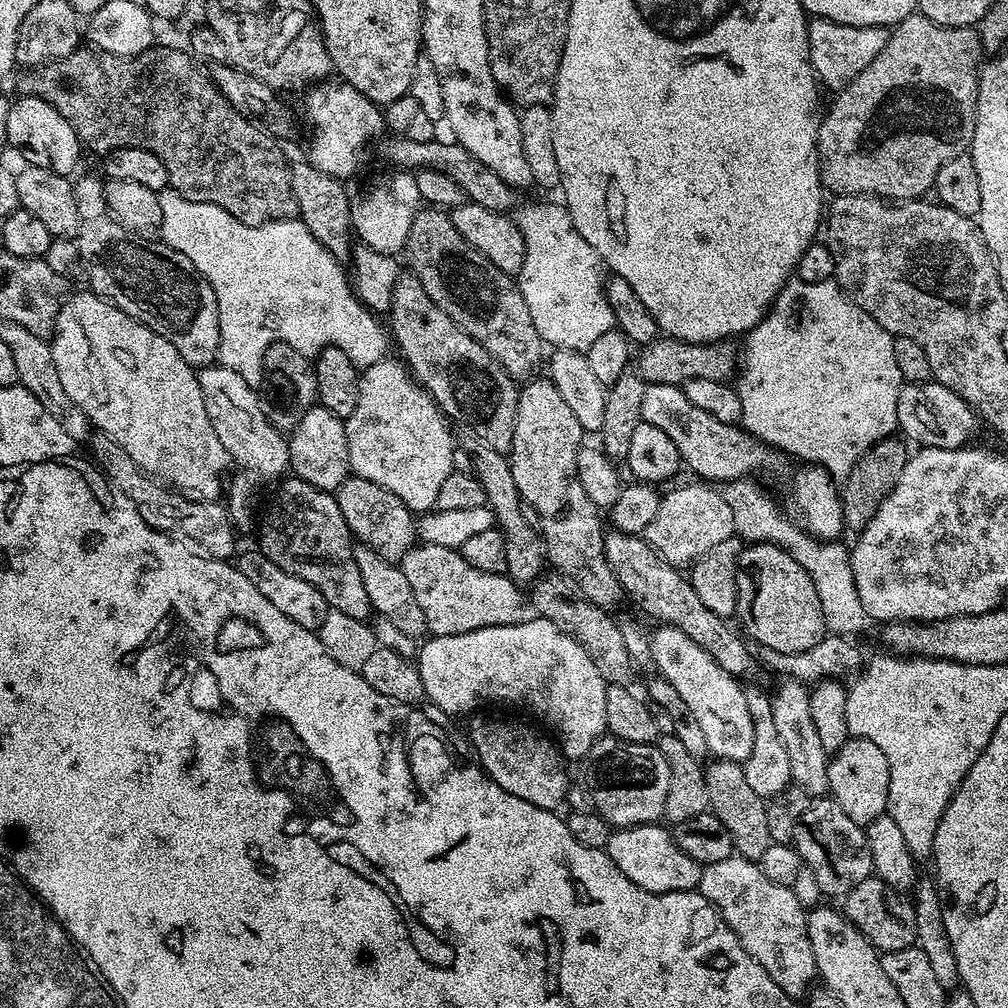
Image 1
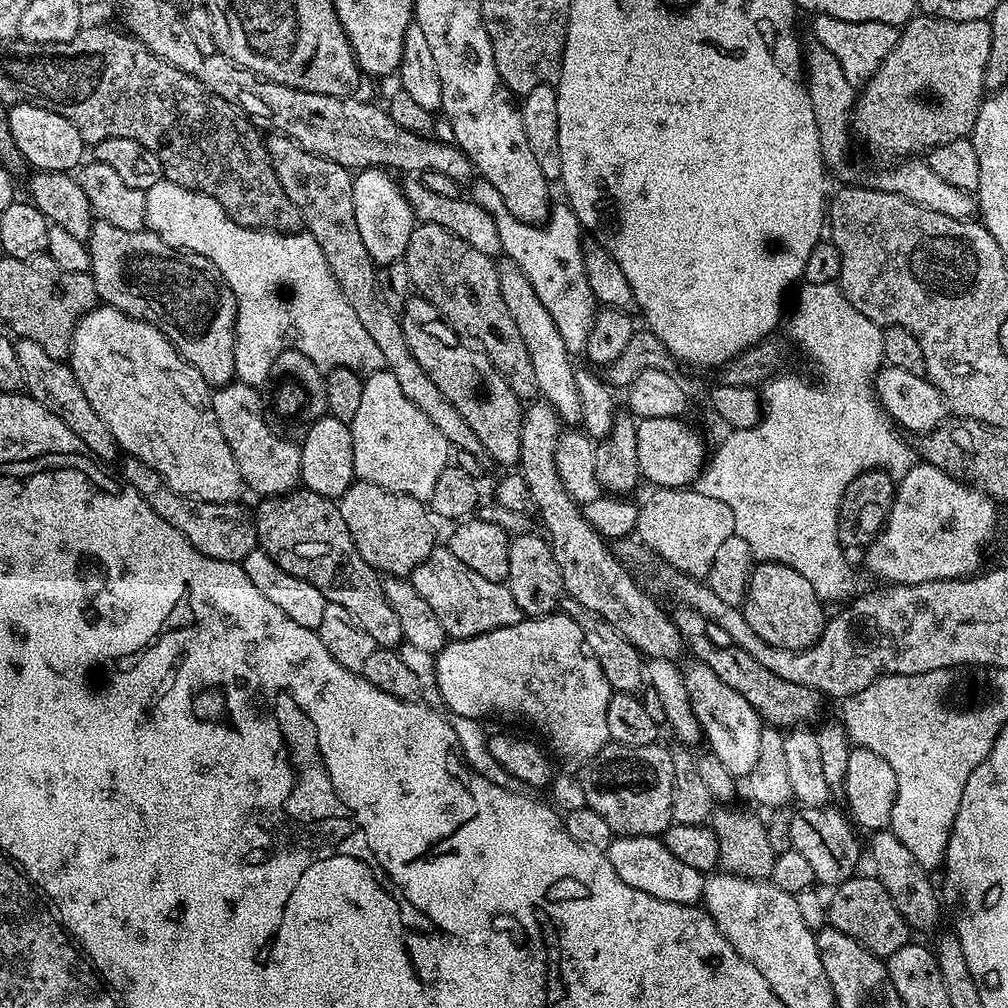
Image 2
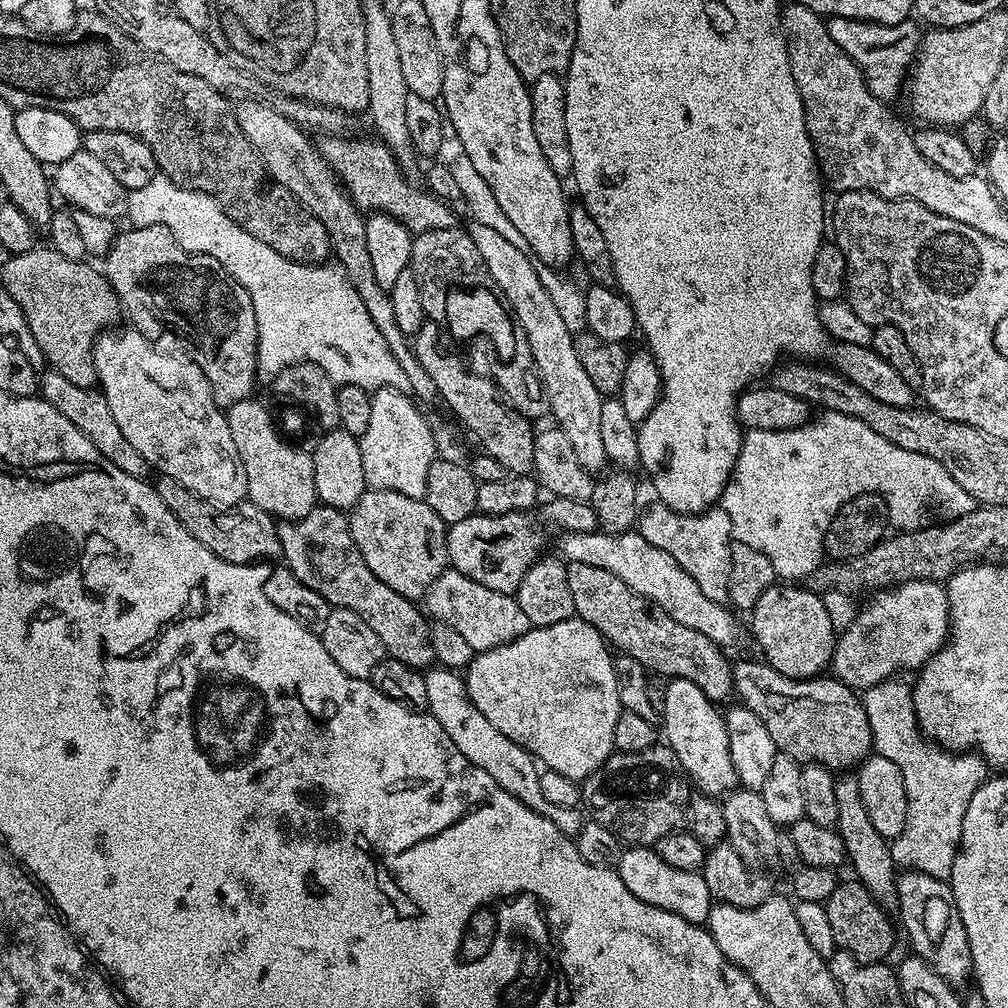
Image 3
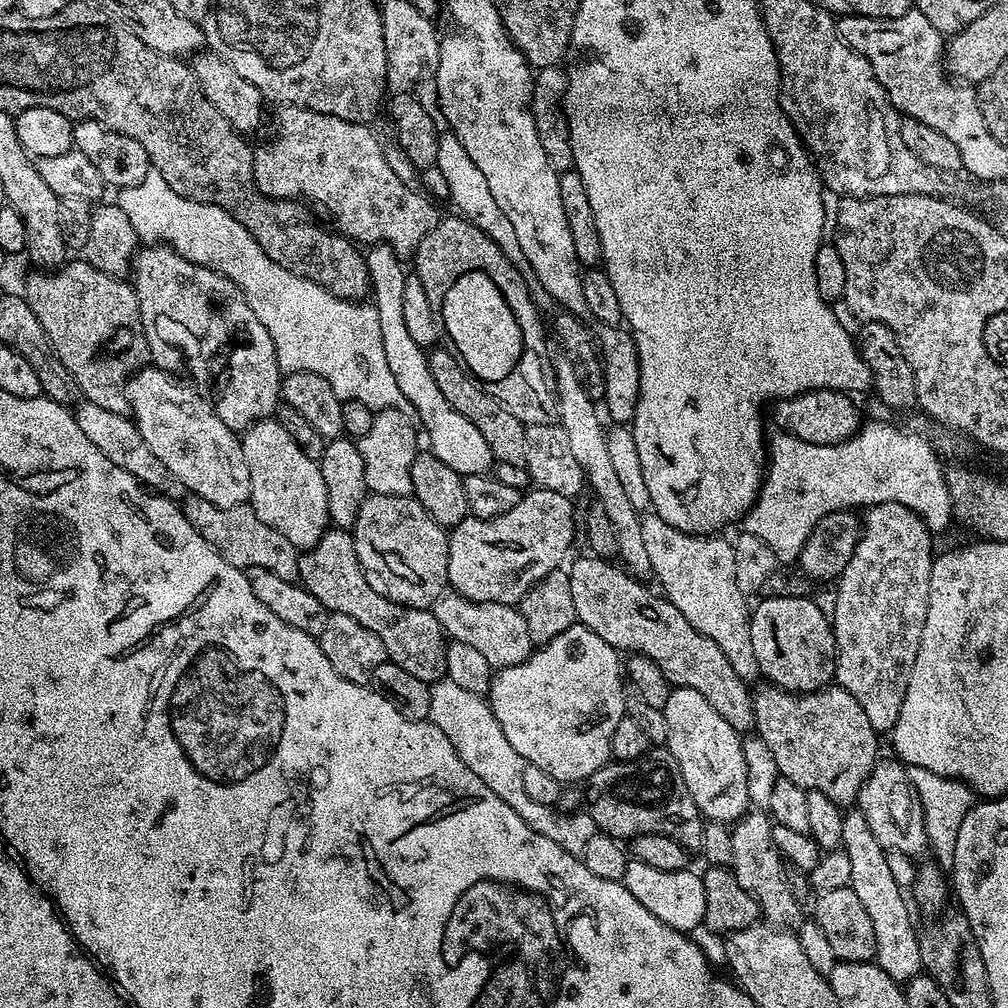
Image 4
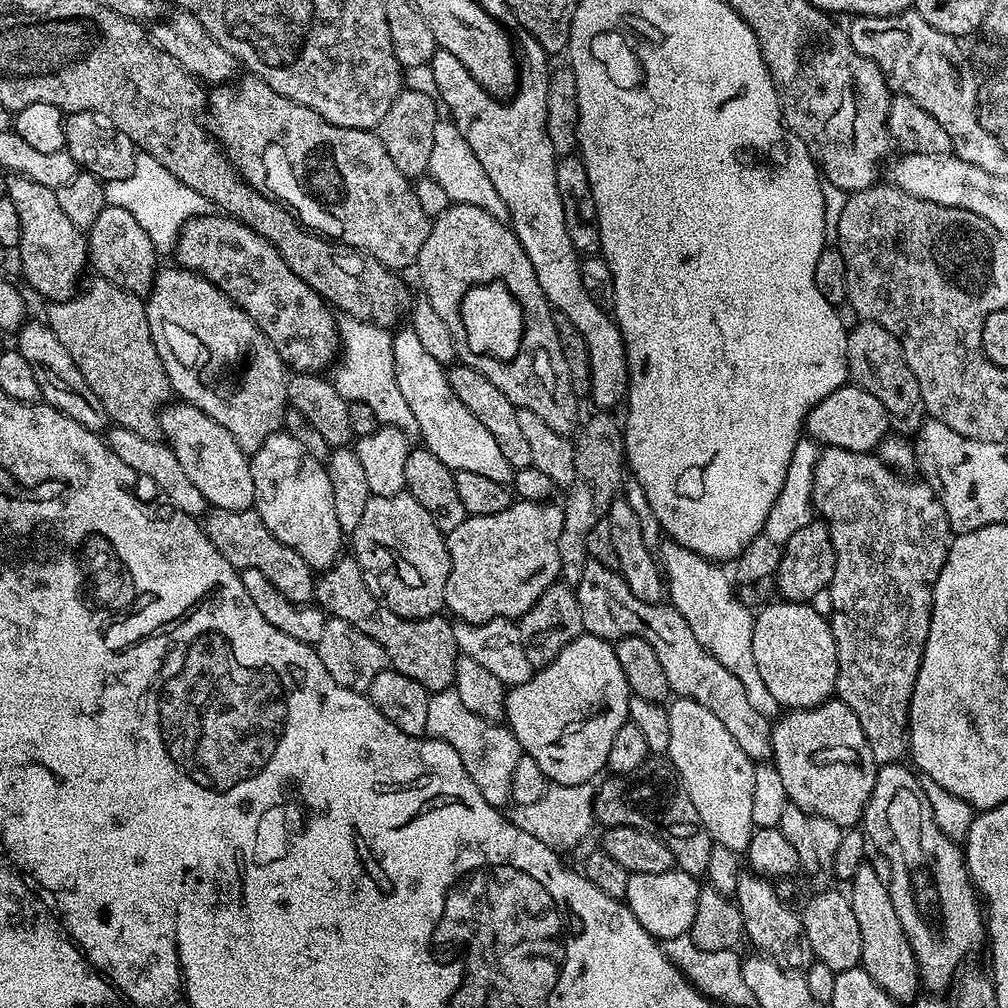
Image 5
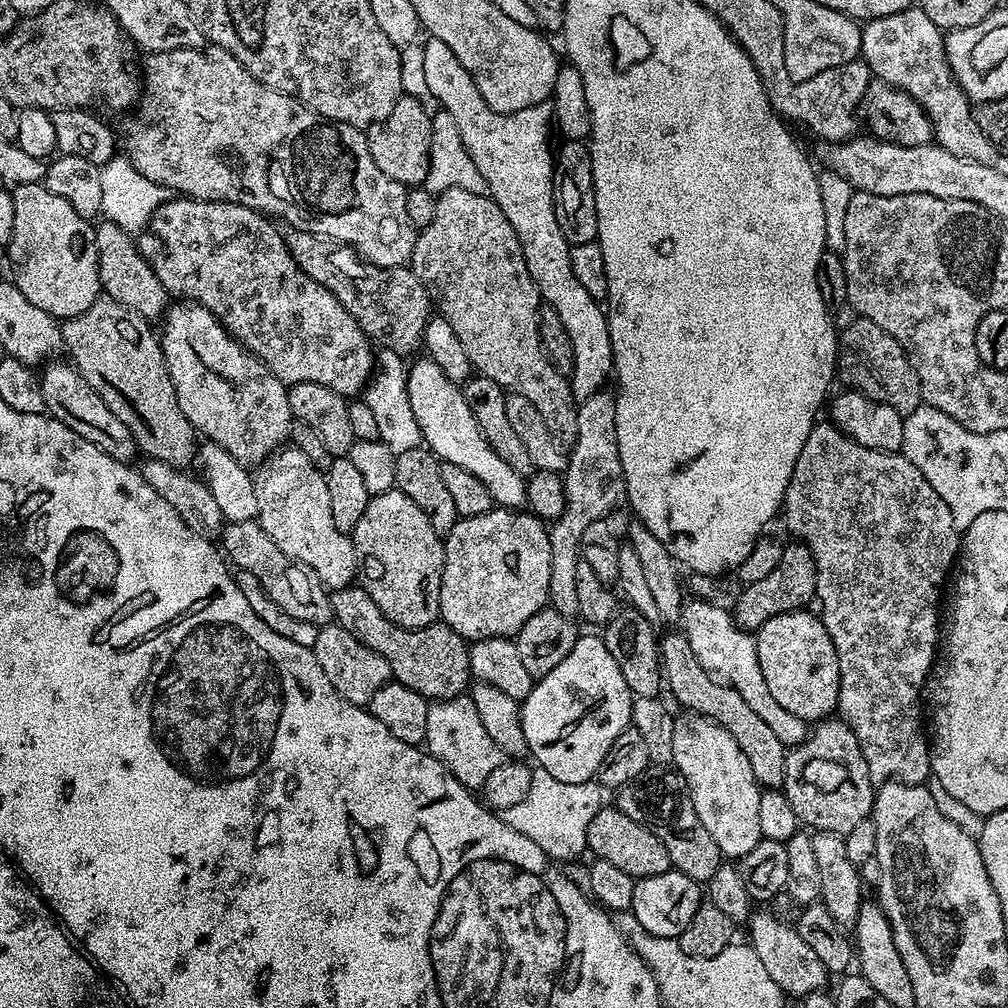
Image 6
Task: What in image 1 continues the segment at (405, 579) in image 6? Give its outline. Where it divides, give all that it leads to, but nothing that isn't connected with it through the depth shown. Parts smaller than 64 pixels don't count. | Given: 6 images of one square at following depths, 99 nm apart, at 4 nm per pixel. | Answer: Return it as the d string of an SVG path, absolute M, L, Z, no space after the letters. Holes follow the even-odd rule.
M349 475L342 486L334 493L338 502L338 510L342 510L342 518L346 518L348 529L361 545L376 551L382 558L399 562L417 543L418 520L412 511L390 490L378 486L374 482L366 482L366 478Z

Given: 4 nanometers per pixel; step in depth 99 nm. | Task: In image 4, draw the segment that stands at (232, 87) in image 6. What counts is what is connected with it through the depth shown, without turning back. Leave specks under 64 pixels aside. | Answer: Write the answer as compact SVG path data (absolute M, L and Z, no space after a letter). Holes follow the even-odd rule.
M284 106L279 111L280 137L265 148L257 147L252 157L252 173L261 194L277 200L297 200L307 204L317 217L329 216L336 220L335 231L357 245L388 244L401 258L416 253L422 238L426 238L426 234L440 224L442 213L423 191L405 184L394 174L387 161L386 148L376 141L371 127L309 108Z

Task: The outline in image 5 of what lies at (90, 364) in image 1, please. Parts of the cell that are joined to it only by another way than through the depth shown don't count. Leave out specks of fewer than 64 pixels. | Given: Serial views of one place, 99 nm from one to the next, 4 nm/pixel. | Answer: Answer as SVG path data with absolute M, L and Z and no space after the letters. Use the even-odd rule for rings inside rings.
M183 402L169 403L159 418L163 439L176 455L190 482L202 490L211 507L246 510L255 505L254 478L250 478L249 457L240 449L238 442L230 438L230 430L222 430L214 418Z

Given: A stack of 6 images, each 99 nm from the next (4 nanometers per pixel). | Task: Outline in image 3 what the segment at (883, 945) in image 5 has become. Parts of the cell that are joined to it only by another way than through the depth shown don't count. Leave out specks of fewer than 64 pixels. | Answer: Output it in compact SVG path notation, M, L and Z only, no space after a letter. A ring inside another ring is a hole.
M840 774L836 776L834 795L838 801L838 818L834 825L841 838L844 839L844 855L847 863L852 863L855 879L864 884L866 890L873 895L877 903L892 906L896 901L896 880L898 865L892 860L892 849L889 841L870 822L870 814L866 814L866 806L862 802L860 778L856 774Z

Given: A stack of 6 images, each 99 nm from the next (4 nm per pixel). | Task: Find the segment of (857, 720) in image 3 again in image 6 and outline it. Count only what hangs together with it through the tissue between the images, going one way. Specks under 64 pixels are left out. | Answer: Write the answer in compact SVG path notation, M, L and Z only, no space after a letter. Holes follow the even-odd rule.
M825 718L819 721L814 731L787 753L782 791L790 806L794 806L794 814L800 819L801 825L817 832L837 832L843 837L850 830L854 830L858 822L871 817L874 799L872 775L866 766L866 758L862 758L858 738L854 738L854 734L843 720Z

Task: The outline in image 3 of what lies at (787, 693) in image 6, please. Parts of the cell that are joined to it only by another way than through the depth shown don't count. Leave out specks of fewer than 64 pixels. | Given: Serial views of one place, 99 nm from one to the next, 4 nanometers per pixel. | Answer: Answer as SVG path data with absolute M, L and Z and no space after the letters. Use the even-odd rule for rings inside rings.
M804 586L767 588L751 609L752 632L764 651L763 659L776 672L795 680L819 677L836 654L837 633L832 633L832 620L824 609L824 600Z

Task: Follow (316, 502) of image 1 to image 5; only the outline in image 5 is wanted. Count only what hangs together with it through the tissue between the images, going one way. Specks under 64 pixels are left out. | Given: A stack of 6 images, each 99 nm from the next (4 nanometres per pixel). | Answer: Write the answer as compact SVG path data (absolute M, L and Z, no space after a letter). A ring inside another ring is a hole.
M348 554L341 555L340 559L333 562L332 567L323 569L315 577L315 581L316 594L314 600L320 609L331 619L350 622L350 626L354 626L358 630L362 630L362 634L374 638L374 642L378 642L378 646L382 646L382 650L386 650L389 665L395 668L397 672L406 674L406 678L414 678L414 682L422 682L422 686L426 686L429 693L441 692L444 688L453 687L458 649L454 642L453 621L447 615L437 614L421 620L403 620L401 616L394 614L394 610L390 610L372 595L372 591L366 586L358 562Z

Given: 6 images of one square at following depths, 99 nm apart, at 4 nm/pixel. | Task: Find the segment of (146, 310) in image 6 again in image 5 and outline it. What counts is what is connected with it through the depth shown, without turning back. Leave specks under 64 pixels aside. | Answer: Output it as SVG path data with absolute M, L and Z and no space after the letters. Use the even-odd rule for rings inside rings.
M113 204L105 206L102 214L98 214L98 219L94 221L94 226L87 229L86 239L88 263L99 279L127 292L133 292L141 298L147 297L158 271L158 249L150 242L150 234L146 234L142 226L138 226L138 222L128 210L122 210L122 206Z

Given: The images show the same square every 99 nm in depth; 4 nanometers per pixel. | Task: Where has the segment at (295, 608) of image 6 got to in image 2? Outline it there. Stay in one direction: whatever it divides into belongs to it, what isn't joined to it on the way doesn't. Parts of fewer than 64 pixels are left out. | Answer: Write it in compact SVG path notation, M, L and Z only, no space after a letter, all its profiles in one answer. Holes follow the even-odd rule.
M125 459L123 483L134 486L147 504L170 526L180 531L181 536L193 544L197 552L201 552L209 560L230 560L242 562L246 554L250 554L258 547L256 525L251 511L243 508L243 503L205 504L193 502L189 497L181 496L173 490L153 468L146 466L140 460Z

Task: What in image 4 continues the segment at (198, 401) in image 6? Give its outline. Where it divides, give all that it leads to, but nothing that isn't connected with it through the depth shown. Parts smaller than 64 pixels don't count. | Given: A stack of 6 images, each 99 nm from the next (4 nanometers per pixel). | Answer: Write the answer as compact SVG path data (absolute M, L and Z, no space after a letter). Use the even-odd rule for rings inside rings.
M144 246L132 258L130 283L138 298L144 331L153 341L161 340L177 348L188 359L191 379L205 393L212 392L210 400L216 409L216 416L226 422L230 431L243 434L251 424L267 420L275 413L282 400L282 373L274 342L266 326L262 326L258 314L250 310L247 296L229 276L182 258L170 246Z

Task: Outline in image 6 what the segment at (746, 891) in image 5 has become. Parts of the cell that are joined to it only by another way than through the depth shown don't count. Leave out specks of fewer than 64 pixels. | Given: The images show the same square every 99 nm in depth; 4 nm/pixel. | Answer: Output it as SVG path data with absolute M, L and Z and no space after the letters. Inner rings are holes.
M755 911L748 921L750 928L749 943L762 961L766 974L778 984L779 988L789 997L803 998L812 992L819 991L826 985L828 971L821 964L818 955L802 940L793 925L784 924L771 914L771 911Z

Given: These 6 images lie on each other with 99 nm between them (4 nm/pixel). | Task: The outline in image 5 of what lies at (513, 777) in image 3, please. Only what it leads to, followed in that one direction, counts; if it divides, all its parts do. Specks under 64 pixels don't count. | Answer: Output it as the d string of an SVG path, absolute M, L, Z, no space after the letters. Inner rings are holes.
M454 687L431 693L426 726L431 739L446 742L458 752L466 772L486 802L500 806L503 800L509 799L512 771L522 755L522 749L507 727L484 720L479 714L466 710Z

